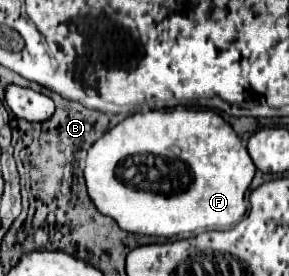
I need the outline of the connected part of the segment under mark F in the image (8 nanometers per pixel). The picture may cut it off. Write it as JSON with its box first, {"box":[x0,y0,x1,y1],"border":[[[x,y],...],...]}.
{"box":[85,108,255,238],"border":[[[173,108],[173,110],[149,110],[149,112],[137,112],[129,118],[125,118],[123,122],[119,122],[115,128],[111,128],[109,132],[105,132],[103,138],[99,138],[87,152],[87,160],[85,160],[85,180],[87,180],[87,192],[91,196],[91,200],[95,202],[97,210],[105,216],[111,216],[121,230],[127,232],[135,232],[135,234],[149,234],[149,236],[161,236],[161,238],[187,238],[187,236],[195,236],[201,230],[229,230],[235,224],[241,222],[245,210],[247,210],[247,202],[245,202],[245,192],[251,186],[251,180],[255,176],[255,164],[251,162],[251,158],[247,156],[247,148],[241,144],[239,136],[235,134],[235,130],[231,128],[231,124],[227,124],[215,110],[189,110],[189,108]]]}

